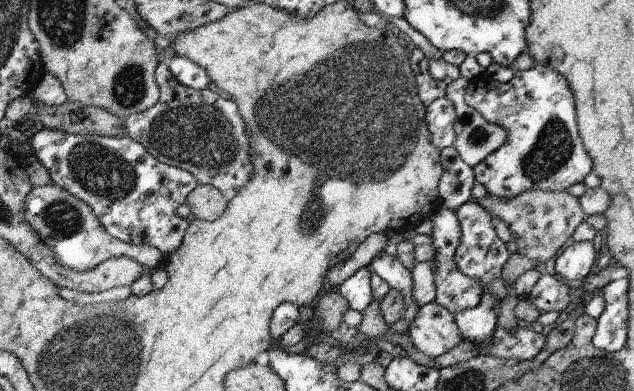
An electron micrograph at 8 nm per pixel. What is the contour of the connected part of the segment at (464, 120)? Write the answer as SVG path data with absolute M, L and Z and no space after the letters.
M462 79L453 83L448 91L448 95L456 102L456 120L454 121L454 130L456 140L454 148L458 151L461 159L471 167L480 164L489 154L496 152L507 140L506 131L494 123L489 123L483 116L462 101L462 89L460 86L464 82Z

